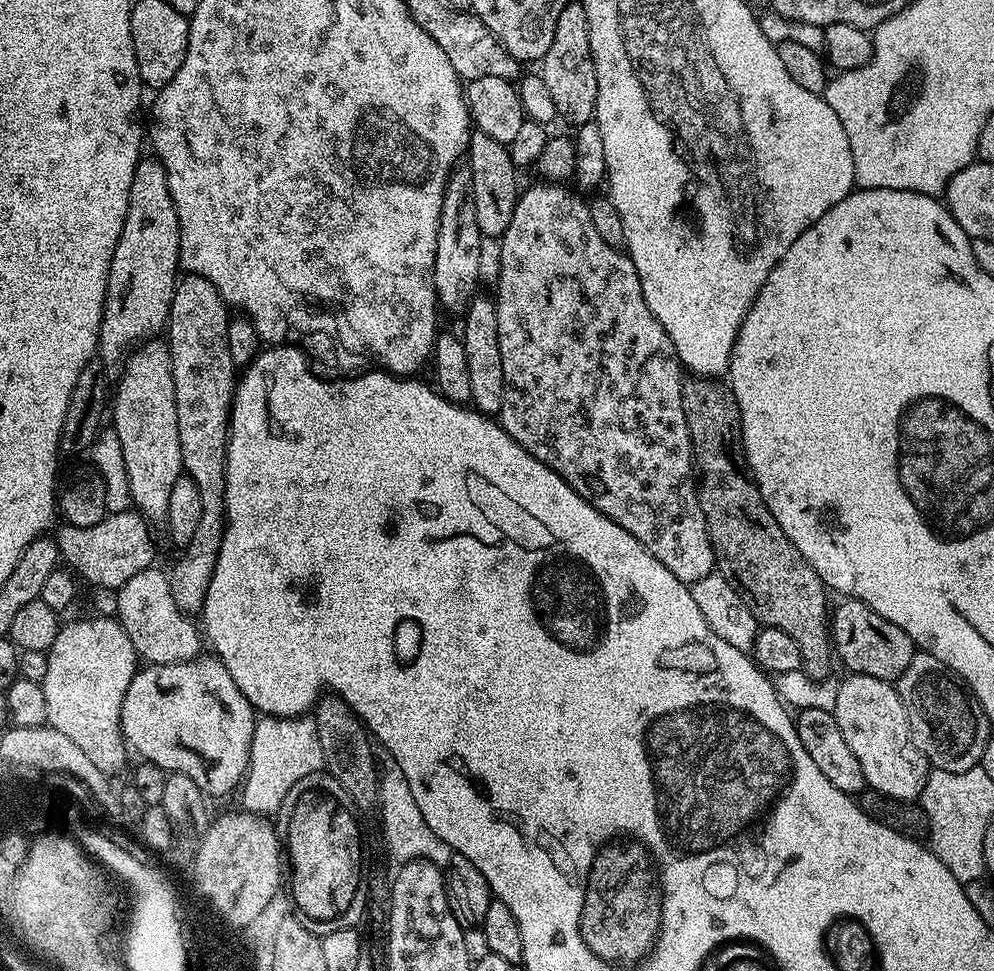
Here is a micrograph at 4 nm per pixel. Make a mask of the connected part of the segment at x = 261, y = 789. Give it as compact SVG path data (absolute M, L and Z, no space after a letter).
M261 715L250 742L248 771L244 773L240 800L248 814L268 814L287 801L290 786L302 782L310 774L324 768L322 742L316 733L316 721L312 718Z

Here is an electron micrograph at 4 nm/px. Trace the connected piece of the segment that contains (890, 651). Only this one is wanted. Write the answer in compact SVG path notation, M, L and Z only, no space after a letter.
M851 598L843 599L837 609L833 609L828 624L830 640L836 655L853 675L874 677L894 682L913 660L916 647L909 635L901 627L887 622L865 603Z

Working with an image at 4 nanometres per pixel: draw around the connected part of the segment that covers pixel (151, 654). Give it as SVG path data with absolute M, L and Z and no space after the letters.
M153 566L134 574L115 593L116 612L120 627L126 630L141 661L153 664L181 664L201 655L202 632L191 615L185 614L170 590L169 573Z

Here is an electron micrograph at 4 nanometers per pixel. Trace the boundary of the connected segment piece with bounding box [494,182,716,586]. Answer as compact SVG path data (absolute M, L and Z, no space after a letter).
M539 182L540 184L532 184L528 189L521 191L516 198L514 206L514 218L510 218L510 226L506 226L504 235L499 237L500 244L500 273L496 276L496 292L494 291L494 299L496 302L496 317L498 318L498 346L502 350L502 374L504 375L504 393L502 394L502 406L498 413L498 423L500 427L506 430L506 434L510 434L510 438L514 438L514 442L518 442L518 446L522 446L522 450L526 450L530 454L534 454L534 458L538 458L538 462L542 462L546 466L550 466L550 470L554 470L558 475L571 486L577 494L582 498L586 498L588 504L593 504L595 508L602 514L606 514L606 518L610 518L614 522L618 522L618 526L622 526L622 530L626 530L630 534L634 534L634 538L638 542L642 542L642 546L646 546L646 550L650 550L650 554L654 554L654 558L658 558L658 562L662 562L662 566L666 566L666 570L670 570L670 574L674 574L674 578L678 578L684 584L692 585L702 578L713 575L716 567L716 559L714 558L714 550L710 546L710 538L706 530L706 518L702 518L702 506L696 497L696 481L692 470L692 443L690 442L690 430L686 426L686 414L682 414L682 365L679 358L676 356L676 347L674 342L670 342L670 334L666 334L666 330L662 330L662 322L658 322L658 318L654 318L654 314L650 310L650 306L646 306L646 298L642 298L642 286L638 278L638 270L634 270L634 262L621 249L610 246L610 242L606 242L606 238L600 237L598 230L594 227L594 222L590 222L590 210L585 201L580 201L574 193L560 182Z

